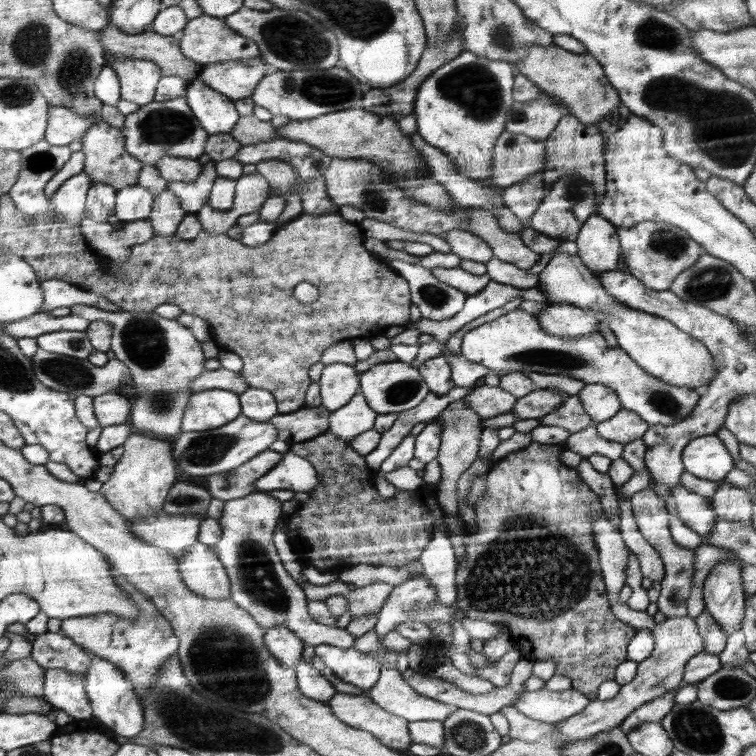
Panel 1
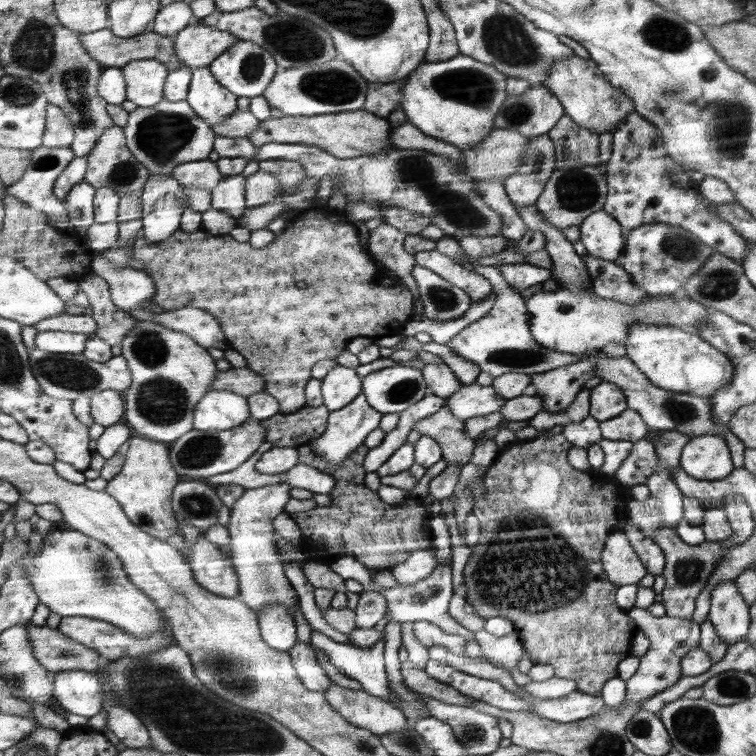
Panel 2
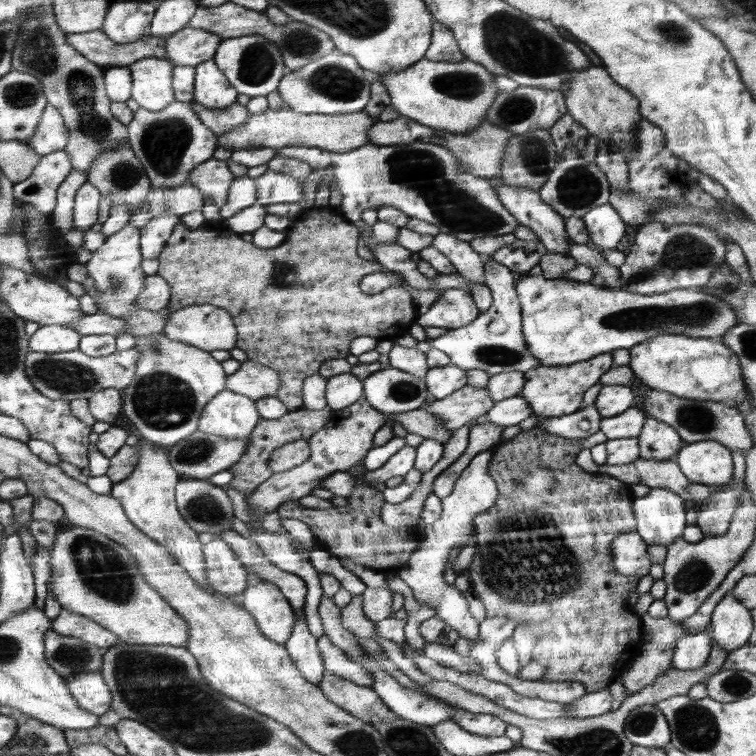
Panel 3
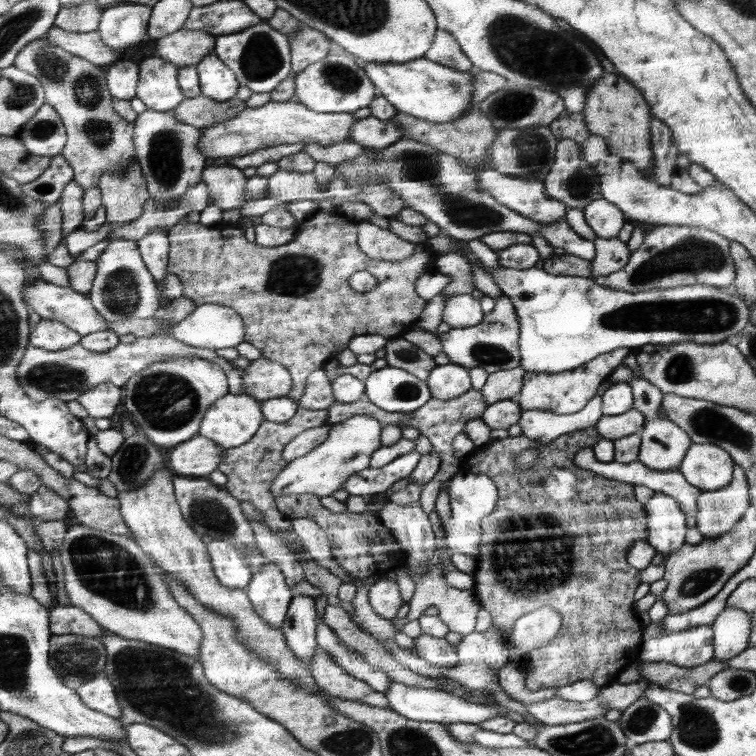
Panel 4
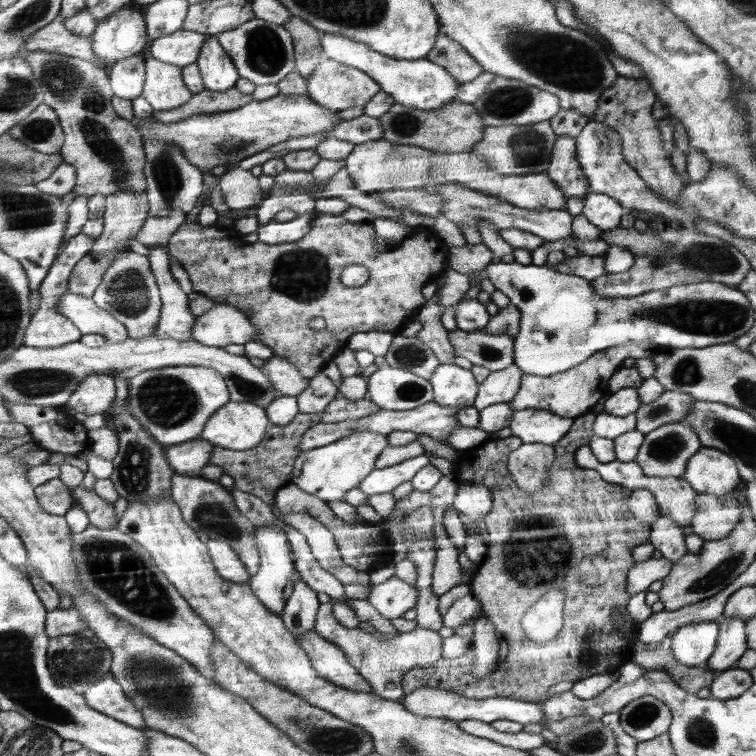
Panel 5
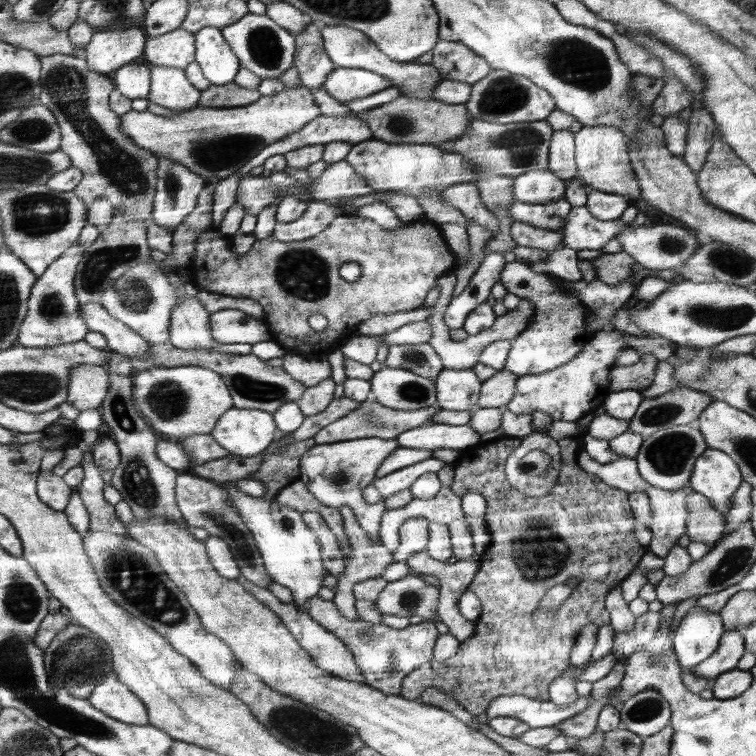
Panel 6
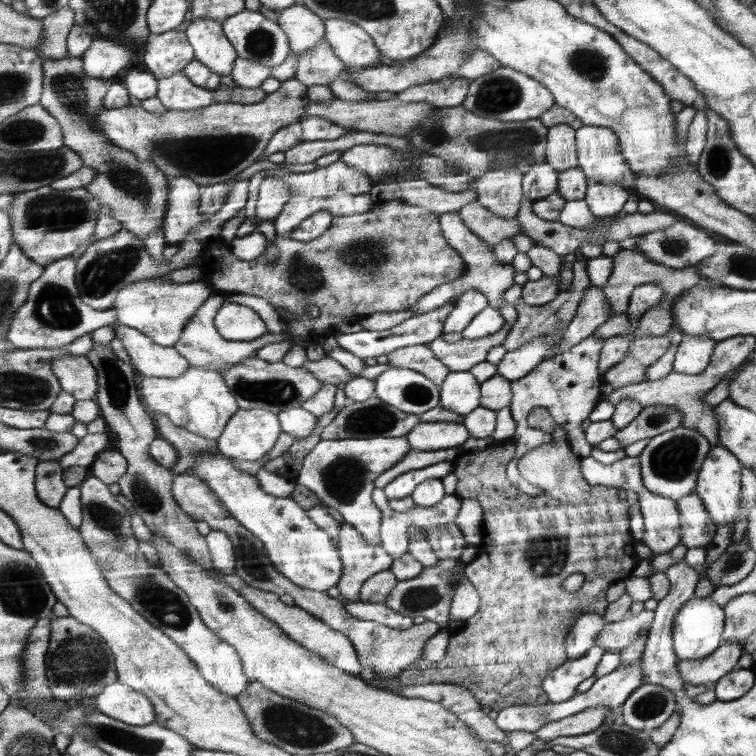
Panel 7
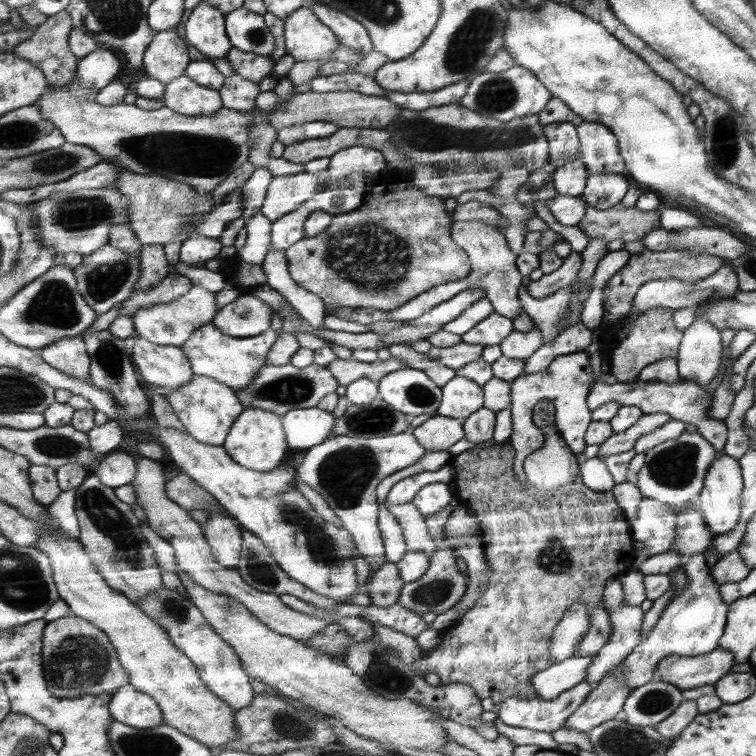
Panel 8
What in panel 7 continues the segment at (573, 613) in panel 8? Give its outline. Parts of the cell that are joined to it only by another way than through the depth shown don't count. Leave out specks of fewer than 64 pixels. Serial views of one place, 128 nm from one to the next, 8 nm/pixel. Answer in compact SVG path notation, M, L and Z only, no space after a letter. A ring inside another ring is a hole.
M582 614L566 636L565 651L569 659L581 658L595 644L598 634L605 626L605 621L598 614Z

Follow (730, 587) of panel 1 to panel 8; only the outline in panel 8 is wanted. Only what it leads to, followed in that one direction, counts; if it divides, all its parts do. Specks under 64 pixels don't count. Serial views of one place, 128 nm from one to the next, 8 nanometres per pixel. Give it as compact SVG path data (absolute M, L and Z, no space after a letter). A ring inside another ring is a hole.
M720 647L693 657L668 655L657 663L653 680L674 684L683 690L716 684L731 669L736 668L733 661L734 652Z

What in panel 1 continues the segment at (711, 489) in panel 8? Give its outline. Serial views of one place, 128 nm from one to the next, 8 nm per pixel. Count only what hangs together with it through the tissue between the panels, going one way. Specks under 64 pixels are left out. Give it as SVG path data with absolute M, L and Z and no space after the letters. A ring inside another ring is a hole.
M716 434L694 439L682 455L685 472L698 478L721 481L734 468L734 460Z

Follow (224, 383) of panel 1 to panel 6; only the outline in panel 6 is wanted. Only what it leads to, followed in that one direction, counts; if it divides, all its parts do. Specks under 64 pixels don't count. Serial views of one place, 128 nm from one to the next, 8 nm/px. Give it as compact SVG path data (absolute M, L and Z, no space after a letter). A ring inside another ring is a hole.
M285 355L282 369L290 373L294 379L304 383L306 388L316 386L318 382L332 377L332 366L327 357L322 359L305 359L300 355Z

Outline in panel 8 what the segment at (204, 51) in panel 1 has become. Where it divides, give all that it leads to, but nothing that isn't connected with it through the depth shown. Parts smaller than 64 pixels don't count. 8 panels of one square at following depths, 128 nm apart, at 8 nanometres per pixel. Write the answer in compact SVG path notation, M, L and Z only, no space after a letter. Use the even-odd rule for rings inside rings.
M177 27L158 32L157 38L149 46L145 56L144 71L167 85L186 75L193 63L185 38L180 36Z

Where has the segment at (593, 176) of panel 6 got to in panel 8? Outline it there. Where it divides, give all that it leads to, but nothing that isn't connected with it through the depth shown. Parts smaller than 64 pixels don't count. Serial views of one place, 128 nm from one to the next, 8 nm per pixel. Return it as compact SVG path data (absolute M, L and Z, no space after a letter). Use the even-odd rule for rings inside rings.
M582 122L577 127L580 137L580 160L589 173L616 172L626 174L616 134L606 125Z

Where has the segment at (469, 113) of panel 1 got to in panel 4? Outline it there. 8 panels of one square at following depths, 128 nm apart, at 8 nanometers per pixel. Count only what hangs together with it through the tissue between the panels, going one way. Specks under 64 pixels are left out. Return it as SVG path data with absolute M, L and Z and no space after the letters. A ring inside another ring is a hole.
M426 57L405 63L360 61L358 58L355 60L362 65L368 78L377 85L378 92L398 111L428 122L446 123L457 120L464 111L468 111L468 107L473 106L474 72L460 72Z

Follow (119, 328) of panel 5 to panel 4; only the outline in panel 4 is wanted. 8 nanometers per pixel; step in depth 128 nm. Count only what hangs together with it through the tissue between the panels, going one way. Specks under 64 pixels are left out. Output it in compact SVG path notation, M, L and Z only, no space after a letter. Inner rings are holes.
M46 279L40 280L34 286L26 284L26 303L30 312L36 311L44 319L60 320L84 336L98 331L110 331L108 319L94 306L91 296L74 290L72 286L63 287L54 282L48 282Z

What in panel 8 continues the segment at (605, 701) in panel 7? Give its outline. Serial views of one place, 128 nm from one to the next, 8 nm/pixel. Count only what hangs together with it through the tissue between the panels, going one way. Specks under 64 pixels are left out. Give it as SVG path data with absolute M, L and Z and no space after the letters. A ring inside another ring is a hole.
M704 553L688 558L682 567L688 578L686 590L669 602L651 632L620 664L621 682L632 690L653 680L654 668L668 655L693 657L720 647L721 637L729 623L730 605L721 597L720 585L709 573Z

